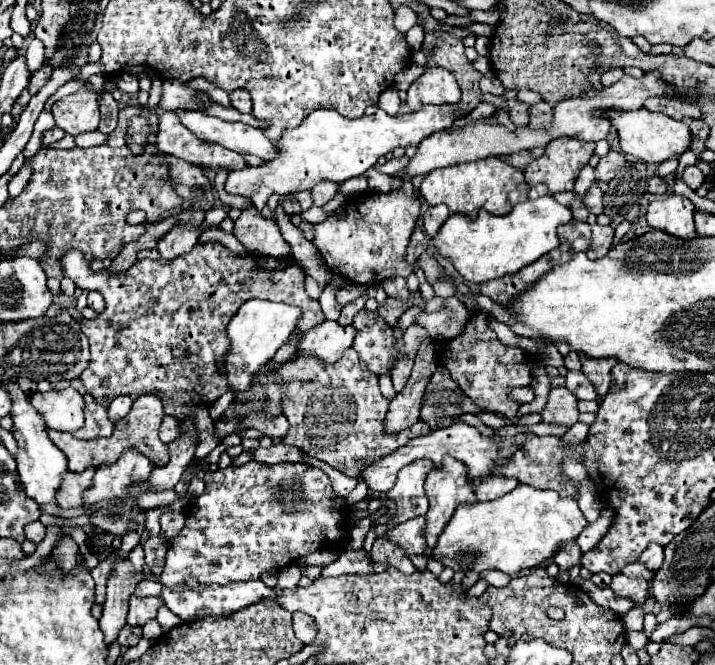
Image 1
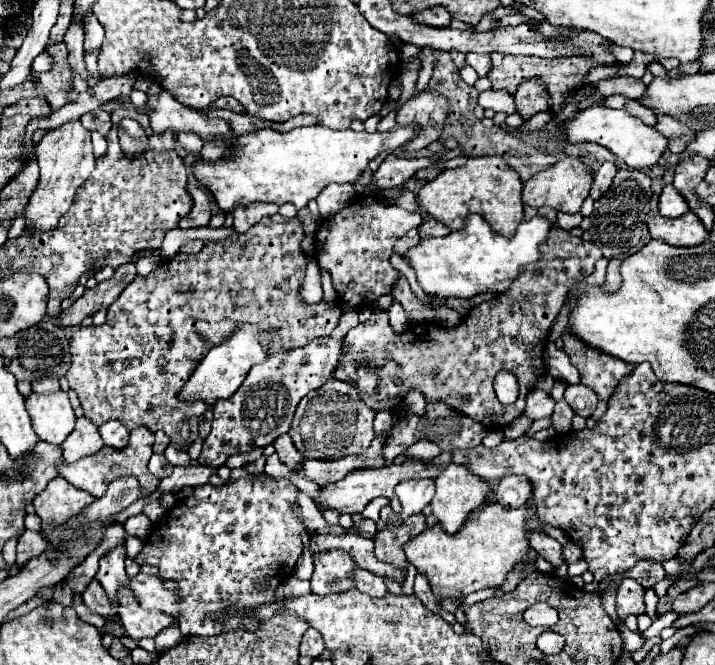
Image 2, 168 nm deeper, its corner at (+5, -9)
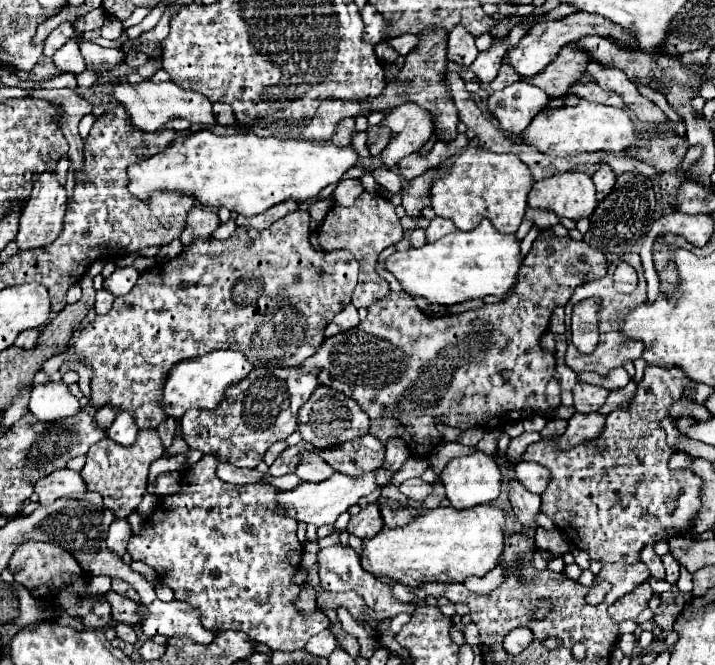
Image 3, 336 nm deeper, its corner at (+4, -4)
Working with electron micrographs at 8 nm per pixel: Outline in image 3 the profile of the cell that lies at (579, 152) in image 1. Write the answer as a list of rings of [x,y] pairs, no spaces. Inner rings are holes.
[[[560,172],[554,178],[544,178],[534,182],[528,194],[530,208],[552,210],[558,216],[580,220],[590,216],[596,206],[594,182],[586,172]]]

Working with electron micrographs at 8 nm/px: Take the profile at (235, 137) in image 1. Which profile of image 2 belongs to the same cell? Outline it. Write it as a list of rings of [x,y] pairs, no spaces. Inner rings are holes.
[[[165,89],[159,95],[151,95],[147,99],[145,113],[155,133],[163,133],[167,129],[175,133],[193,131],[205,141],[215,141],[219,137],[223,139],[231,137],[231,129],[223,119],[209,119],[203,111],[195,111],[195,109],[181,105]]]

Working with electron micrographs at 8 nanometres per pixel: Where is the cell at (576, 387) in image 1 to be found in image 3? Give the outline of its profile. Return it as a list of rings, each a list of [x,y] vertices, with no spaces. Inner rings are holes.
[[[578,382],[572,390],[574,394],[574,408],[576,412],[582,412],[582,414],[590,414],[590,412],[596,412],[608,398],[608,390],[602,388],[602,386],[592,386],[592,384],[582,384]]]

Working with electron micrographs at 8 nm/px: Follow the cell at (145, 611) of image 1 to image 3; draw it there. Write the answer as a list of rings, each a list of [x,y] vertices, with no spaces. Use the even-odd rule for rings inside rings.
[[[154,600],[148,606],[140,606],[140,630],[150,638],[154,634],[164,634],[168,638],[190,638],[194,642],[212,642],[216,632],[204,630],[198,622],[198,614],[186,606],[186,602],[162,602]]]

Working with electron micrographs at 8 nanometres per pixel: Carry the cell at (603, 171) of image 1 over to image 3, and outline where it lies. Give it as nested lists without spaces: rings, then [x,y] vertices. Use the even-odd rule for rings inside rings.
[[[602,164],[600,170],[594,172],[592,180],[594,180],[594,186],[596,186],[596,198],[602,200],[612,190],[612,186],[616,182],[616,174],[612,172],[612,168],[608,164]]]

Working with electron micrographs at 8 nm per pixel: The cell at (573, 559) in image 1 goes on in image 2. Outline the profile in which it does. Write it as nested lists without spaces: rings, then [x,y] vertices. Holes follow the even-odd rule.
[[[533,531],[533,535],[529,535],[529,545],[531,549],[535,549],[539,555],[543,555],[553,567],[559,567],[563,565],[563,559],[561,559],[561,545],[551,539],[549,535],[541,533],[541,531]]]

